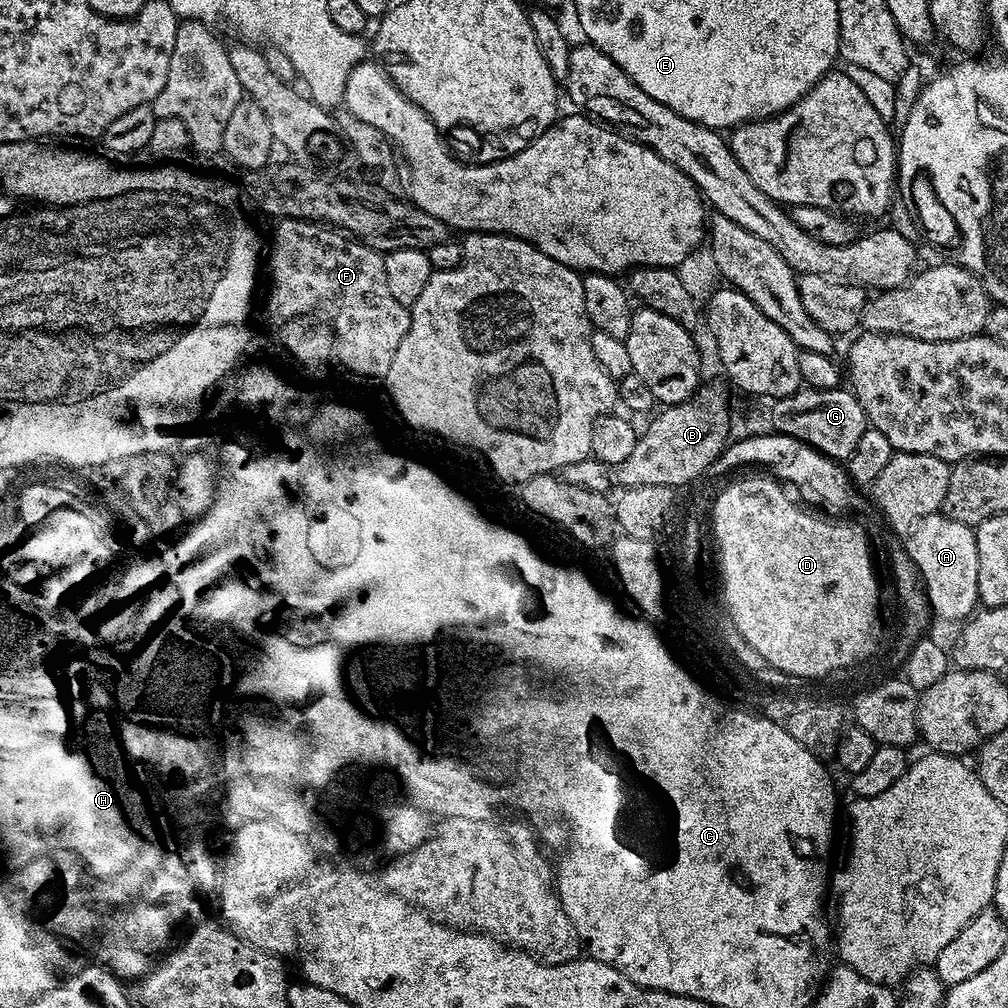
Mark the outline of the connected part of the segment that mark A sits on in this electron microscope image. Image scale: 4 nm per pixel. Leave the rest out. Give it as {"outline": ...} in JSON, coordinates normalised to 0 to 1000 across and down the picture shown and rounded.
{"outline":[[[936,510],[921,512],[905,525],[899,543],[911,562],[926,608],[937,615],[955,617],[969,606],[970,538],[965,521],[955,520]]]}

